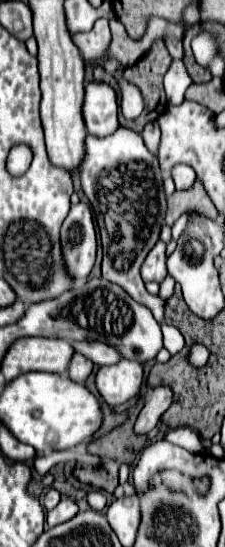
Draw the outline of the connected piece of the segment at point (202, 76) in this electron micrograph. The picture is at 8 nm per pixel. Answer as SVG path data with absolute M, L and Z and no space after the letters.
M189 27L189 31L187 31L187 35L185 35L185 57L183 57L183 61L185 61L185 67L187 67L187 71L189 71L189 75L191 75L191 79L195 81L195 83L207 83L209 81L209 73L207 73L207 69L205 67L201 67L197 61L195 61L195 57L193 57L193 51L191 51L191 39L195 37L199 33L199 27Z

